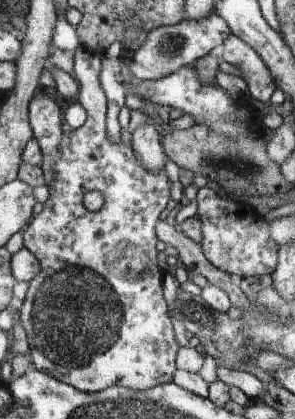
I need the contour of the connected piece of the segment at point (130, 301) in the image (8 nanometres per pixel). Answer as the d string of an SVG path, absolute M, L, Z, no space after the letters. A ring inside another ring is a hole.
M80 44L75 51L74 60L75 61L74 61L73 74L75 75L76 80L80 84L79 98L77 98L77 100L86 108L88 119L87 122L85 122L85 124L83 124L81 128L75 129L69 134L64 134L62 140L62 149L60 150L60 157L62 159L56 164L56 175L54 180L51 183L49 183L48 186L49 197L47 201L44 203L43 210L33 218L33 220L29 223L29 226L24 230L25 247L27 247L39 259L41 268L39 274L30 282L26 299L23 301L22 304L20 319L22 320L25 330L28 332L28 341L29 341L29 346L31 347L32 350L31 358L32 358L34 369L50 374L51 376L54 376L57 380L70 384L73 388L76 388L76 390L80 390L81 392L89 393L89 394L104 391L105 389L108 389L109 387L115 385L127 387L128 389L133 389L138 391L149 390L150 388L165 383L173 383L174 377L176 376L176 372L179 369L176 363L178 354L180 353L179 342L177 342L177 336L175 336L175 328L173 328L173 318L171 318L170 316L170 309L169 306L167 306L167 300L165 300L165 290L163 290L163 288L165 288L165 286L163 286L163 277L164 277L165 270L161 269L161 262L157 262L157 239L159 238L156 231L156 226L157 223L160 221L159 218L161 218L161 214L163 214L163 210L167 208L167 204L169 204L169 200L171 200L171 182L169 182L169 178L167 178L167 174L165 174L165 171L160 172L159 174L155 174L152 173L151 171L148 171L139 162L139 159L135 154L133 146L131 148L127 148L127 146L125 146L125 144L123 144L122 142L114 143L109 138L109 134L107 134L107 96L105 96L105 90L103 90L103 86L101 86L101 58L99 58L98 54L93 51L90 51L83 44ZM91 191L101 191L105 195L106 201L105 204L103 205L103 208L100 211L92 211L85 206L84 203L85 195Z

